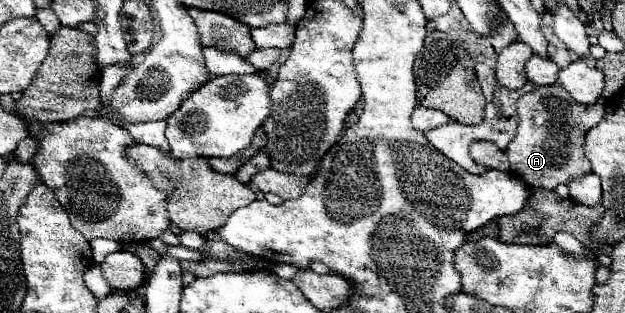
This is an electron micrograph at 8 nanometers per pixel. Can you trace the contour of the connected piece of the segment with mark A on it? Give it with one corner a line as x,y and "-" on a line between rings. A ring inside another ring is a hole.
557,84
537,86
537,90
523,94
517,100
517,114
517,136
507,146
511,174
521,178
529,188
555,190
559,184
569,184
573,178
591,172
591,164
583,152
583,142
587,130
601,122
605,114
605,98
599,98
591,106
583,106

